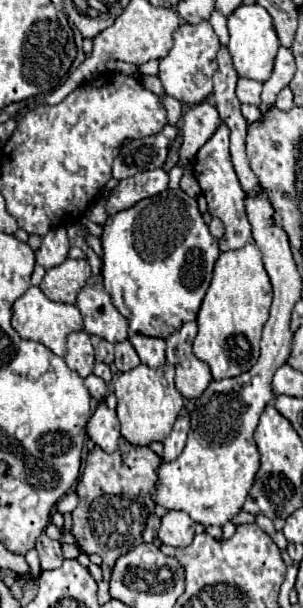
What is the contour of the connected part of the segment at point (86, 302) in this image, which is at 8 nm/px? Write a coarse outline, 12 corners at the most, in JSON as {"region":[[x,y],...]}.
{"region":[[90,278],[76,300],[84,330],[108,342],[128,338],[128,320]]}

